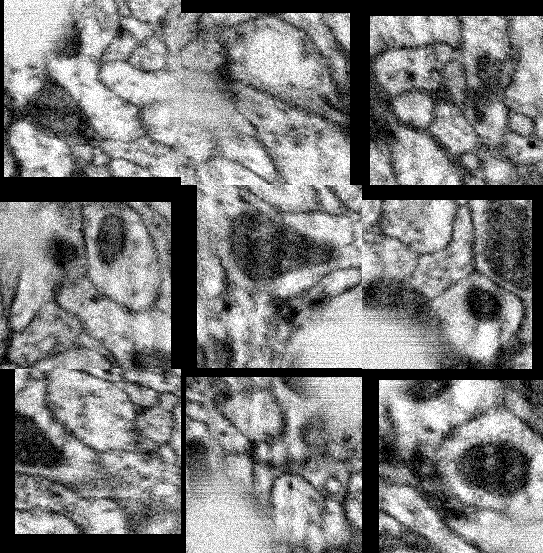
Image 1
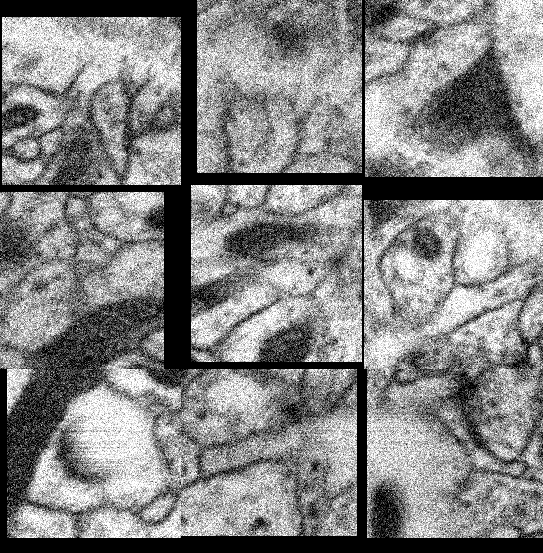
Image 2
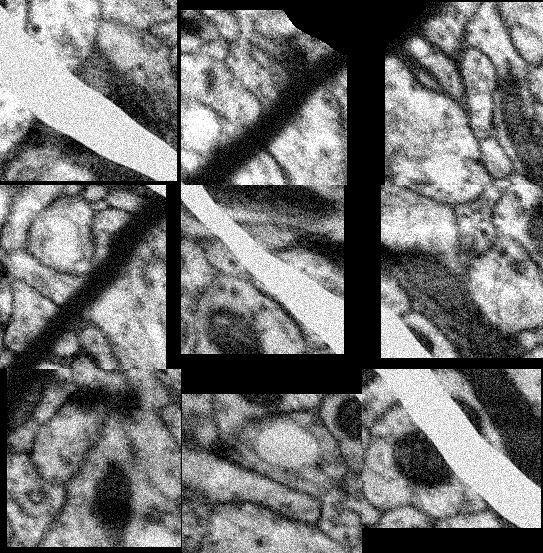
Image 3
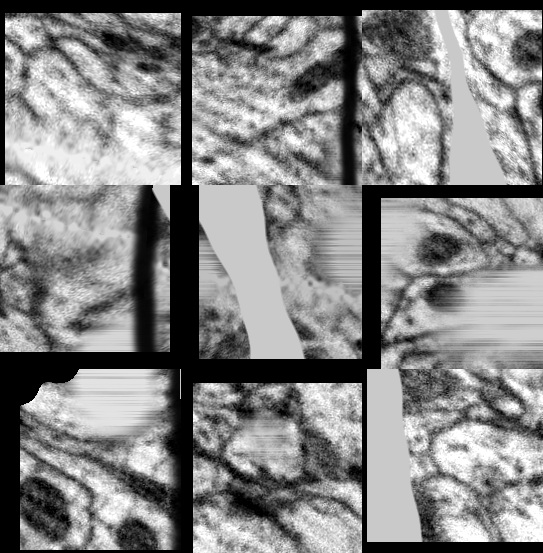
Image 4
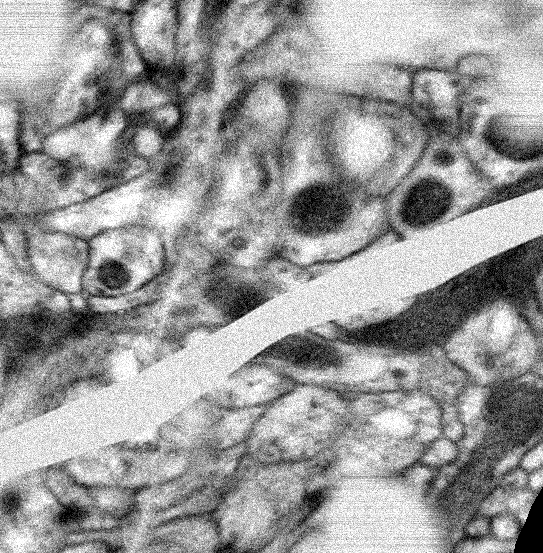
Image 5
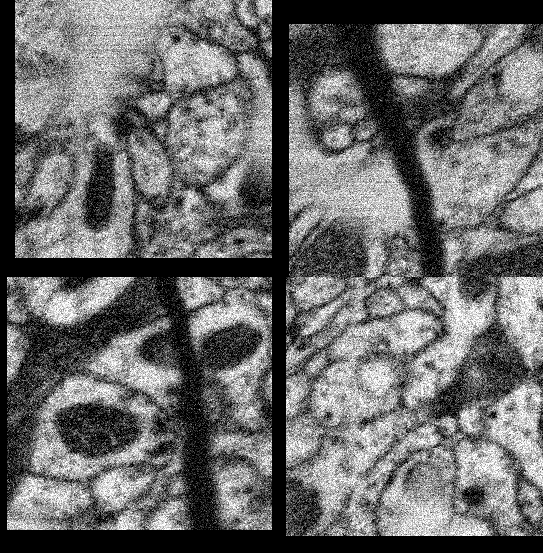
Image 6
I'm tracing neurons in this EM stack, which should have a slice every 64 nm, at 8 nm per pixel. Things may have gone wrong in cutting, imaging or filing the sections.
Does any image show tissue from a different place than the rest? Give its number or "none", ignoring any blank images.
none

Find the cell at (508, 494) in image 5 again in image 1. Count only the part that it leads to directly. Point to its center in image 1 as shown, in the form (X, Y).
(523, 151)

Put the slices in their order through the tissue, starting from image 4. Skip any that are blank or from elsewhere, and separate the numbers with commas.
4, 1, 6, 5, 3, 2

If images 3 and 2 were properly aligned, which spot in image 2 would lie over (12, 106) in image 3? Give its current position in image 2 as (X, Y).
(529, 79)

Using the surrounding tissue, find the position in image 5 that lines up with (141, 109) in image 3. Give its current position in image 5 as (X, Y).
(65, 335)

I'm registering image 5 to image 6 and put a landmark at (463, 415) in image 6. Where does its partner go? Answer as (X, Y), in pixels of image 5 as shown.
(65, 309)

